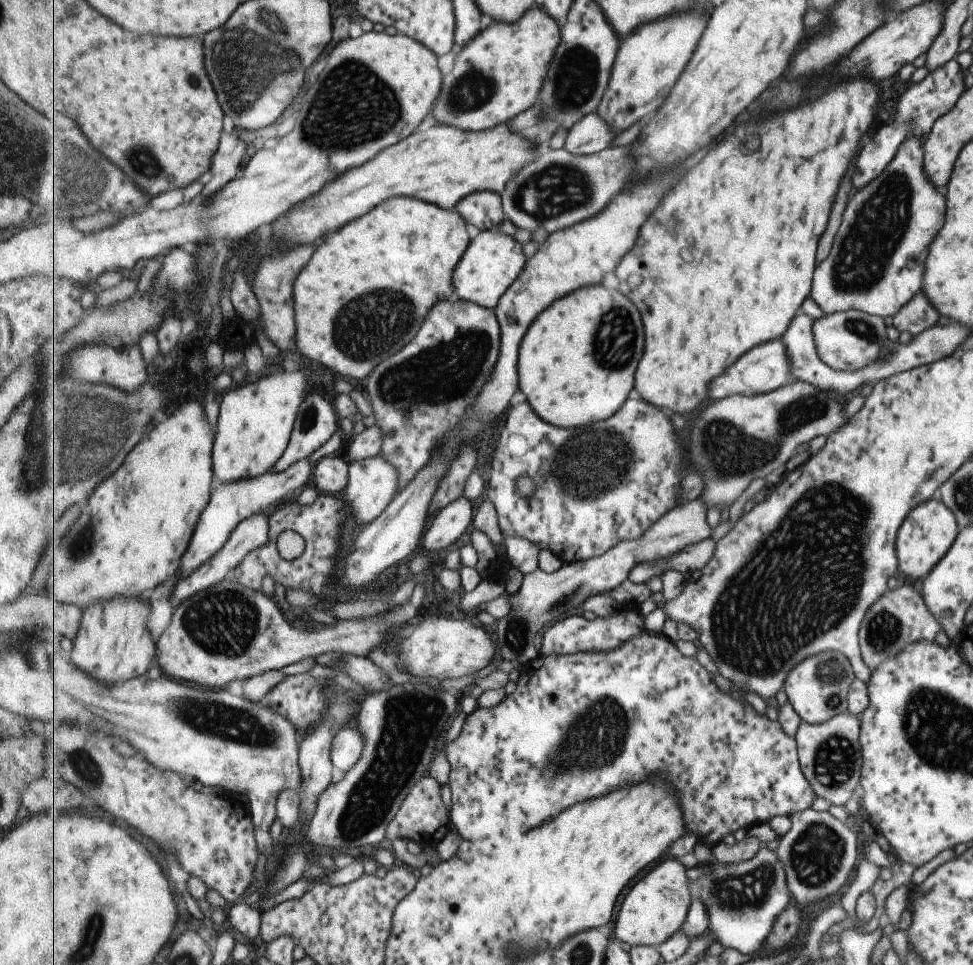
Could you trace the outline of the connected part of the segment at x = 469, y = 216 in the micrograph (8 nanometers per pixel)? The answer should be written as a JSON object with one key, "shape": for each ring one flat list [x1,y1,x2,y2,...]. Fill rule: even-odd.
{"shape":[[478,192,465,197,455,208,480,231,495,229,506,219,502,196,498,192]]}

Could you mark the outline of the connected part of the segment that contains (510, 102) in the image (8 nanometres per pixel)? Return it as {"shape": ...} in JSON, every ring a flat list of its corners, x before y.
{"shape":[[539,4,530,8,517,22,495,21,495,24,489,25,479,34,479,38,475,37,474,40,475,42,470,42,471,46,463,47,467,48,463,50,463,54,461,50,456,51,453,72,445,75,442,92,438,98,439,104,435,108,435,118,451,126,459,126,463,130,487,130,519,116,531,106,536,106,546,86,546,78,554,62,555,53,562,44,562,28,556,18]]}

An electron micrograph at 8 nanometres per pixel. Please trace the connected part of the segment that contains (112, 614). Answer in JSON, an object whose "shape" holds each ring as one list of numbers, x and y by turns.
{"shape":[[135,598,103,600,89,606,83,614,79,634,73,640,71,660,87,674,108,683,124,683,144,675,151,660,157,659,155,648,158,648,147,628,149,614,151,604]]}

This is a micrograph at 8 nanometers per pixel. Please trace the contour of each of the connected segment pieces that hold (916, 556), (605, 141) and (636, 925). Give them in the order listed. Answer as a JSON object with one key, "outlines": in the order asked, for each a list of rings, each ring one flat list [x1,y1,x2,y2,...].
{"outlines":[[[927,500,923,504,915,506,897,530,897,538,895,538,897,568,909,578,924,579,947,552,956,534,956,520,953,513,949,512,941,502]],[[598,113,585,115,569,130,565,140,565,148,578,155,590,155,608,149,616,130]],[[671,856,655,870,640,879,625,898,617,922,614,925,615,939,627,942,631,947,649,945,658,947,678,932,686,922,693,905,687,869]]]}

